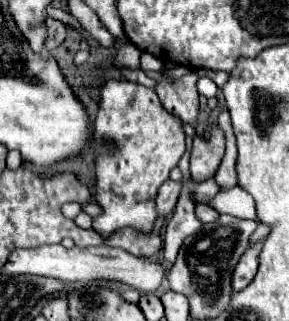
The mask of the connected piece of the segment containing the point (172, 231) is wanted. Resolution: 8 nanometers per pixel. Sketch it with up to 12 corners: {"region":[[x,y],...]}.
{"region":[[190,155],[178,163],[184,185],[164,235],[164,259],[176,261],[188,235],[200,231],[202,221],[190,198]]}

